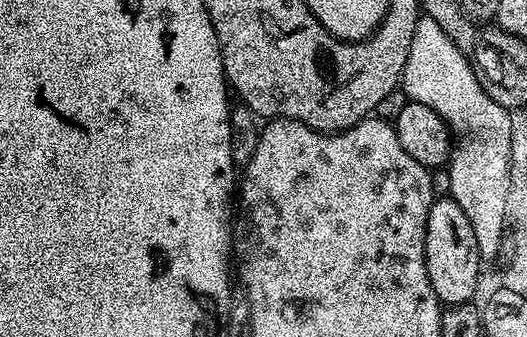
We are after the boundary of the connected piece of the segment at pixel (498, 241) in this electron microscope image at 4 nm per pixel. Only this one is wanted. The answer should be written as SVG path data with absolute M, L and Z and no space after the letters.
M421 17L418 29L414 29L414 41L410 41L410 57L406 57L406 69L402 80L402 91L414 103L421 103L434 113L444 118L445 123L459 138L455 140L451 156L446 164L450 175L449 196L466 213L470 226L474 229L474 237L478 240L478 253L481 260L499 260L502 248L506 243L506 197L509 196L511 169L511 139L509 108L498 105L480 87L474 69L468 58L442 33L442 25L438 21Z

